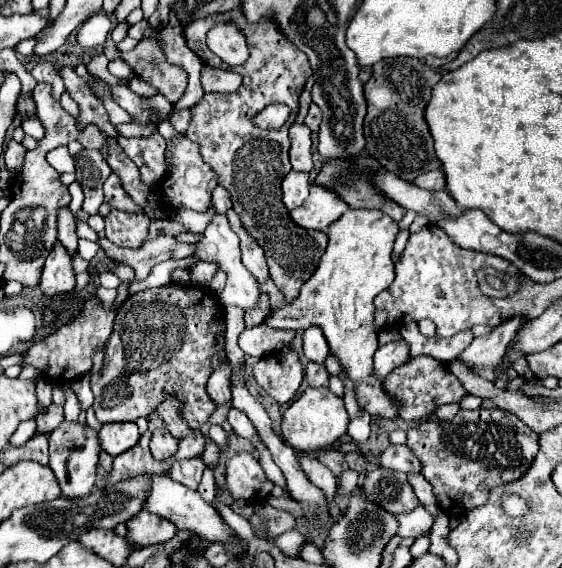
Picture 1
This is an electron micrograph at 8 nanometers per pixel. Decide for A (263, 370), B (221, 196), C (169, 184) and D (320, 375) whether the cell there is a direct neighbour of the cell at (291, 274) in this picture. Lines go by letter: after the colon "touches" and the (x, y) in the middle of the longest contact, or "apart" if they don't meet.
A: apart
B: touches (228, 194)
C: touches (203, 159)
D: apart

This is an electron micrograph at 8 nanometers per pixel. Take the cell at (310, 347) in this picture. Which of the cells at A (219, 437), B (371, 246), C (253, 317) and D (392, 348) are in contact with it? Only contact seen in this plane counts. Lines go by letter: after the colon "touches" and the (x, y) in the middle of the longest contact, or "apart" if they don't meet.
A: apart
B: touches (323, 335)
C: apart
D: apart

